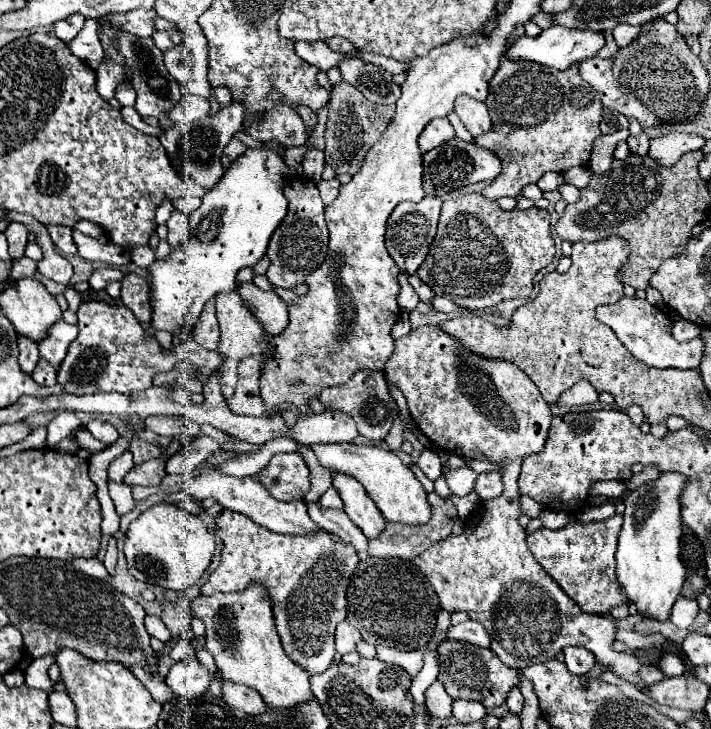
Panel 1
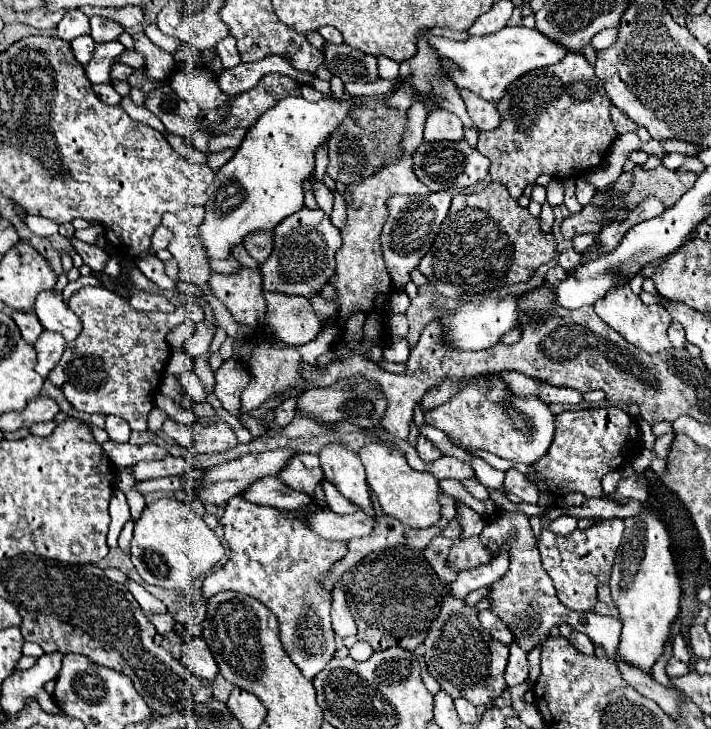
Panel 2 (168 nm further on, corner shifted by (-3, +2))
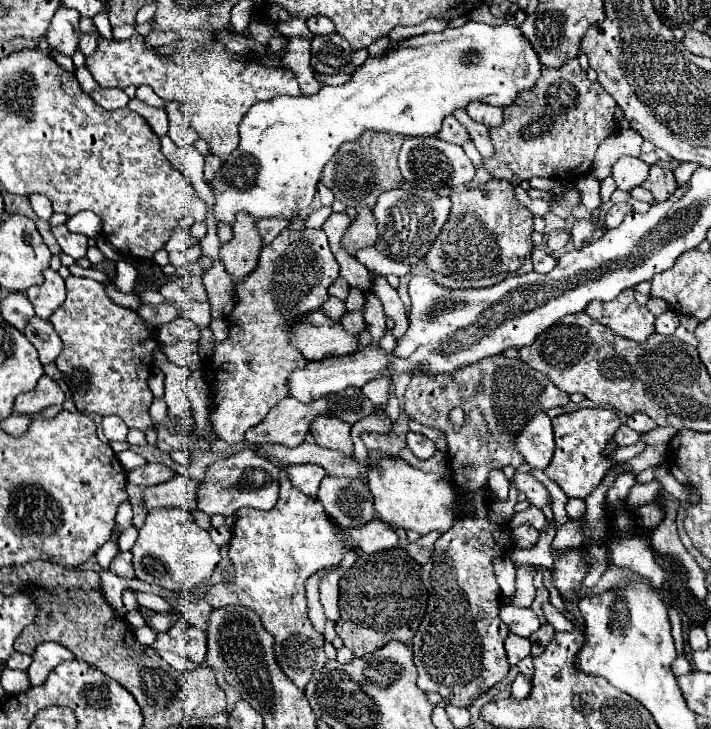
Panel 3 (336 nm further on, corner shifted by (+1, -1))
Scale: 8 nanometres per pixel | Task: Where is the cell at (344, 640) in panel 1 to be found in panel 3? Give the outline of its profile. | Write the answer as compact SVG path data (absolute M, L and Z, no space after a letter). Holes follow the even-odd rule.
M333 569L327 577L323 577L323 581L319 581L319 601L325 609L327 619L337 621L339 619L339 573L337 569Z

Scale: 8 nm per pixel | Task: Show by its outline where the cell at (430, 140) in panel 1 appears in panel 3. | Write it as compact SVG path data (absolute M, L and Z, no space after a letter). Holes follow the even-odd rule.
M449 115L443 121L443 129L441 129L441 133L437 137L443 139L443 141L449 141L449 143L457 143L457 145L465 145L471 139L465 125L461 125L453 115Z

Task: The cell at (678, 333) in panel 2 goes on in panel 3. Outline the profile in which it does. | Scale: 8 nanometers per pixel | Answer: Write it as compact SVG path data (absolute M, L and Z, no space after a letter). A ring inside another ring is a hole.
M667 311L659 317L655 317L655 331L663 333L663 335L671 335L679 325L679 317L675 311Z

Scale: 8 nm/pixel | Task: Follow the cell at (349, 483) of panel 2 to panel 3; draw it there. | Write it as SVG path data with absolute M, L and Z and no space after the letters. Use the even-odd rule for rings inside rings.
M323 415L315 417L311 423L311 435L317 445L339 449L345 455L353 453L353 441L351 441L351 425L347 421L339 421L335 415Z

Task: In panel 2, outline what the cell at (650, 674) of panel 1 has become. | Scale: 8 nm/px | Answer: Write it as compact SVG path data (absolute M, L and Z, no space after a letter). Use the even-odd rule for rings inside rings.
M671 658L669 660L669 664L667 664L667 674L673 678L673 676L683 676L683 674L687 674L689 672L689 668L687 668L687 664L683 664L683 662L679 662L677 658Z

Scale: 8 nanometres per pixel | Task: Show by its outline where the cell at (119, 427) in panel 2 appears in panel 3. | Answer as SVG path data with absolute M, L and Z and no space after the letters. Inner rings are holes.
M103 417L103 433L109 441L125 441L127 439L127 425L121 421L121 417Z

